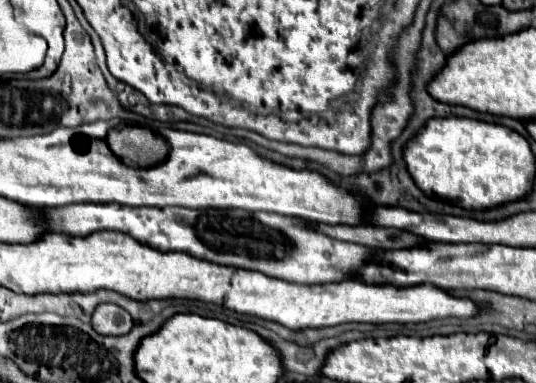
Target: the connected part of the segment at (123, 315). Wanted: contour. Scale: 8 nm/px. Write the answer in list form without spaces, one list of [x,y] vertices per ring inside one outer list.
[[[99,304],[93,312],[93,328],[103,336],[121,336],[133,328],[133,318],[115,304]]]

